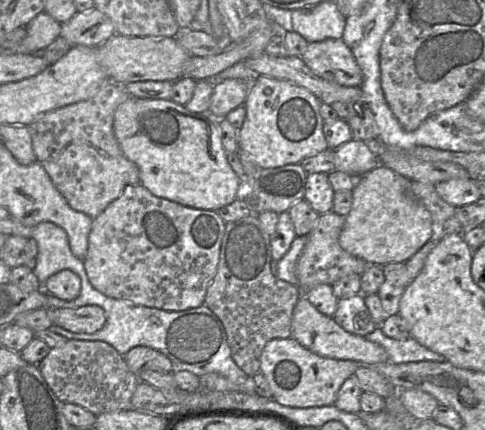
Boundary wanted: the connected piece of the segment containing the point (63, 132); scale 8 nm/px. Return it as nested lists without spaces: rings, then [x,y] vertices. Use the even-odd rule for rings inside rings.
[[[108,81],[92,98],[48,112],[27,126],[36,159],[56,189],[72,209],[92,219],[116,200],[126,186],[140,183],[138,167],[124,155],[113,131],[114,113],[129,97],[125,86]]]

